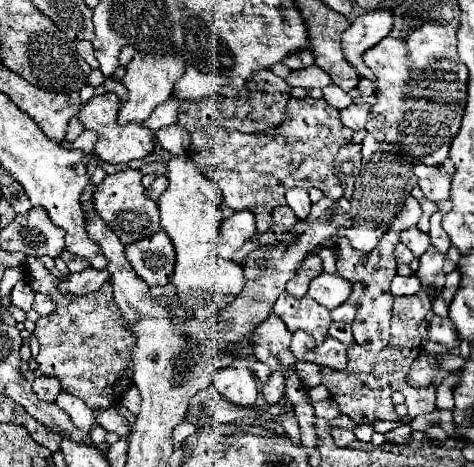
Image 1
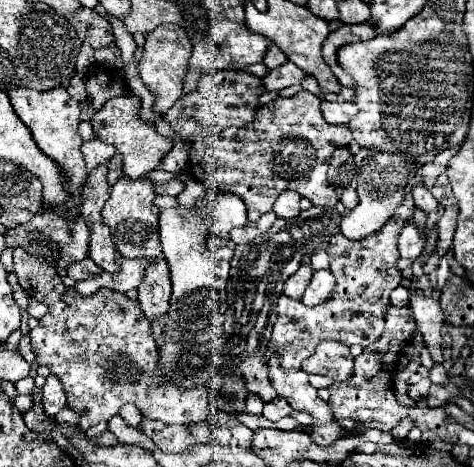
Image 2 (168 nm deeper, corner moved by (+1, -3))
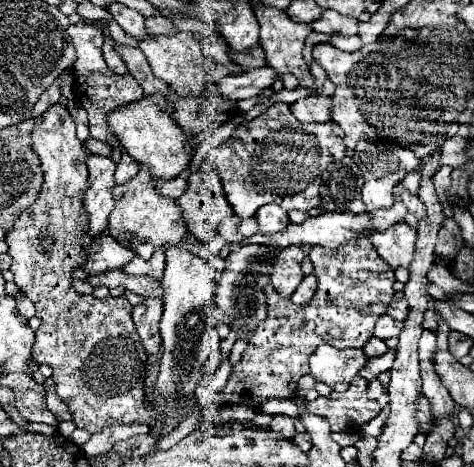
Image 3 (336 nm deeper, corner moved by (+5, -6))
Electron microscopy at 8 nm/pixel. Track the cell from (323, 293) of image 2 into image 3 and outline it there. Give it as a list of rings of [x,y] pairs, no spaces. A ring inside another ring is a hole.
[[[307,275],[301,285],[297,287],[297,291],[291,295],[291,301],[297,303],[297,305],[303,305],[303,303],[309,303],[311,297],[315,295],[315,289],[317,289],[317,277],[315,275]]]

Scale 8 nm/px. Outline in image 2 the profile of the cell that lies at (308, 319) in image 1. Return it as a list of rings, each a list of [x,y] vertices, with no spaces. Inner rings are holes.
[[[391,218],[377,234],[361,240],[361,242],[355,242],[355,240],[349,240],[345,238],[343,234],[335,234],[331,240],[329,240],[329,258],[331,258],[331,272],[335,276],[335,294],[331,300],[323,302],[313,308],[305,306],[301,301],[293,300],[285,294],[279,296],[279,302],[277,302],[277,322],[273,324],[273,334],[271,334],[271,340],[269,340],[269,352],[265,356],[265,360],[269,358],[271,352],[279,352],[281,354],[281,366],[287,368],[287,370],[299,370],[301,368],[301,362],[305,358],[309,358],[317,344],[323,342],[323,340],[337,340],[341,344],[347,344],[347,346],[353,346],[353,344],[361,344],[361,346],[369,346],[373,342],[377,342],[385,330],[385,312],[389,308],[389,294],[399,286],[401,282],[401,272],[397,270],[395,262],[399,260],[399,250],[397,250],[397,234],[401,234],[401,228],[405,224],[409,224],[411,220],[397,220],[397,218]]]

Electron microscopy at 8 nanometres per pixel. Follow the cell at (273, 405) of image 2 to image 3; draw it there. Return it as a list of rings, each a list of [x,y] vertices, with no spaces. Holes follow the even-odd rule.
[[[273,415],[273,421],[271,421],[271,431],[281,433],[281,435],[285,435],[287,439],[293,439],[293,437],[295,437],[293,419],[291,419],[291,417],[287,417],[287,415]]]

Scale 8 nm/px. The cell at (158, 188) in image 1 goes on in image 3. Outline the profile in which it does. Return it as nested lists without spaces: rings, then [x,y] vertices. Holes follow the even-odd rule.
[[[175,177],[175,179],[157,179],[155,181],[155,189],[165,195],[165,197],[171,197],[171,199],[177,199],[179,195],[185,193],[185,187],[187,187],[187,179],[185,177]]]

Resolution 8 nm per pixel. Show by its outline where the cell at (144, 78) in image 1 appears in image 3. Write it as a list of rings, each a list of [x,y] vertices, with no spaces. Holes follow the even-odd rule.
[[[193,33],[159,35],[159,37],[153,37],[149,41],[141,41],[139,49],[147,57],[147,61],[153,69],[153,75],[157,75],[165,83],[169,83],[177,91],[179,97],[203,93],[203,89],[207,85],[206,75],[211,71],[211,67],[215,65],[215,61],[205,55],[199,35],[193,35]]]

